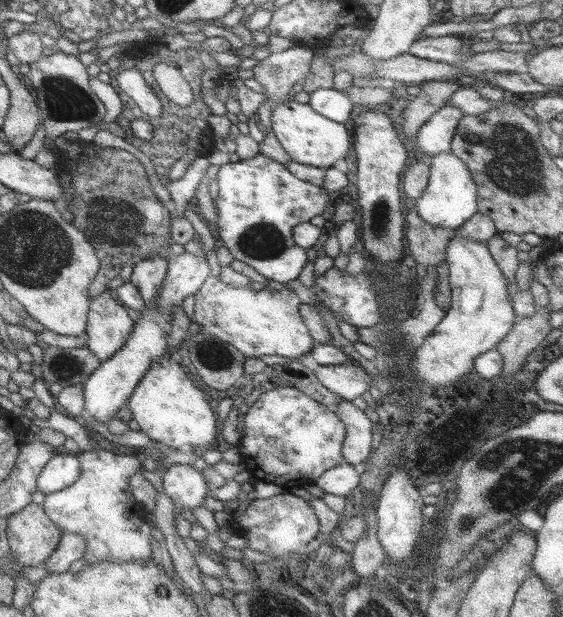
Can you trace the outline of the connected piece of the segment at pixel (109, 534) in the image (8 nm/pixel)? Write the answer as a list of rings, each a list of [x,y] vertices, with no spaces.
[[[104,446],[93,451],[81,452],[78,455],[81,474],[75,483],[45,496],[42,507],[47,517],[61,529],[63,533],[79,535],[85,541],[85,554],[83,561],[87,561],[85,566],[95,565],[95,563],[131,563],[139,561],[145,563],[147,559],[152,559],[150,533],[151,527],[146,521],[147,511],[139,503],[130,491],[128,480],[137,473],[143,473],[142,456],[131,456],[130,453],[117,455],[104,449]]]

